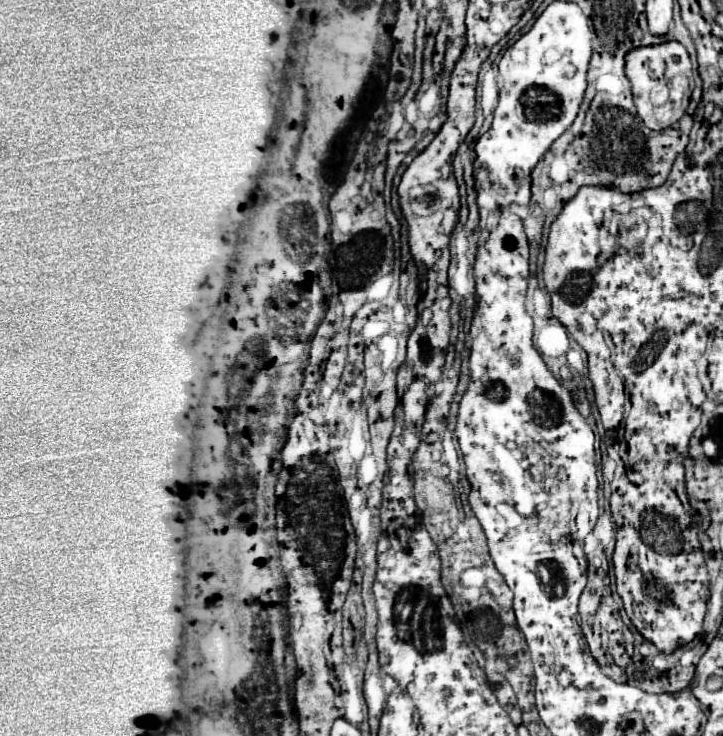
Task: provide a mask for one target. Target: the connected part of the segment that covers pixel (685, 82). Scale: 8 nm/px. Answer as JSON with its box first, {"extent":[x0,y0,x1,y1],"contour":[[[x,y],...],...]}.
{"extent":[625,42,694,130],"contour":[[[666,42],[660,46],[640,46],[632,50],[625,56],[625,74],[631,83],[638,114],[650,130],[664,130],[684,116],[694,89],[694,77],[690,56],[680,42]]]}

